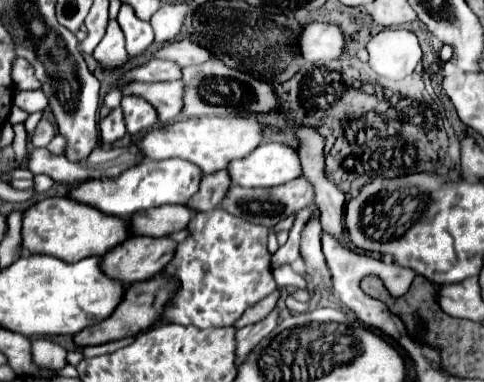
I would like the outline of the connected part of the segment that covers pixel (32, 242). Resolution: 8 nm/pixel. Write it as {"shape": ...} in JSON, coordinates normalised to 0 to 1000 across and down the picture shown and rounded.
{"shape":[[[97,516],[48,552],[43,647],[64,668],[105,668],[151,688],[176,673],[209,673],[217,657],[267,620],[262,579],[205,558],[196,542],[147,526],[138,516]]]}

